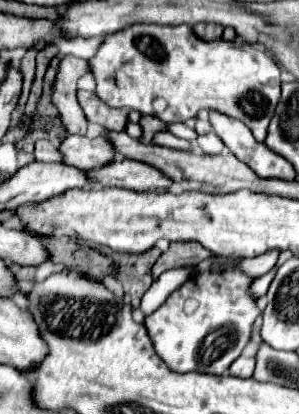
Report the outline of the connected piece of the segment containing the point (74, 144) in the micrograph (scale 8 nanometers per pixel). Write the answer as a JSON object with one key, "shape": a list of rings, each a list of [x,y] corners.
{"shape":[[[69,134],[67,138],[61,140],[57,150],[61,154],[63,164],[73,166],[73,168],[81,168],[81,170],[99,168],[115,158],[111,144],[101,136],[87,138],[87,136]]]}

